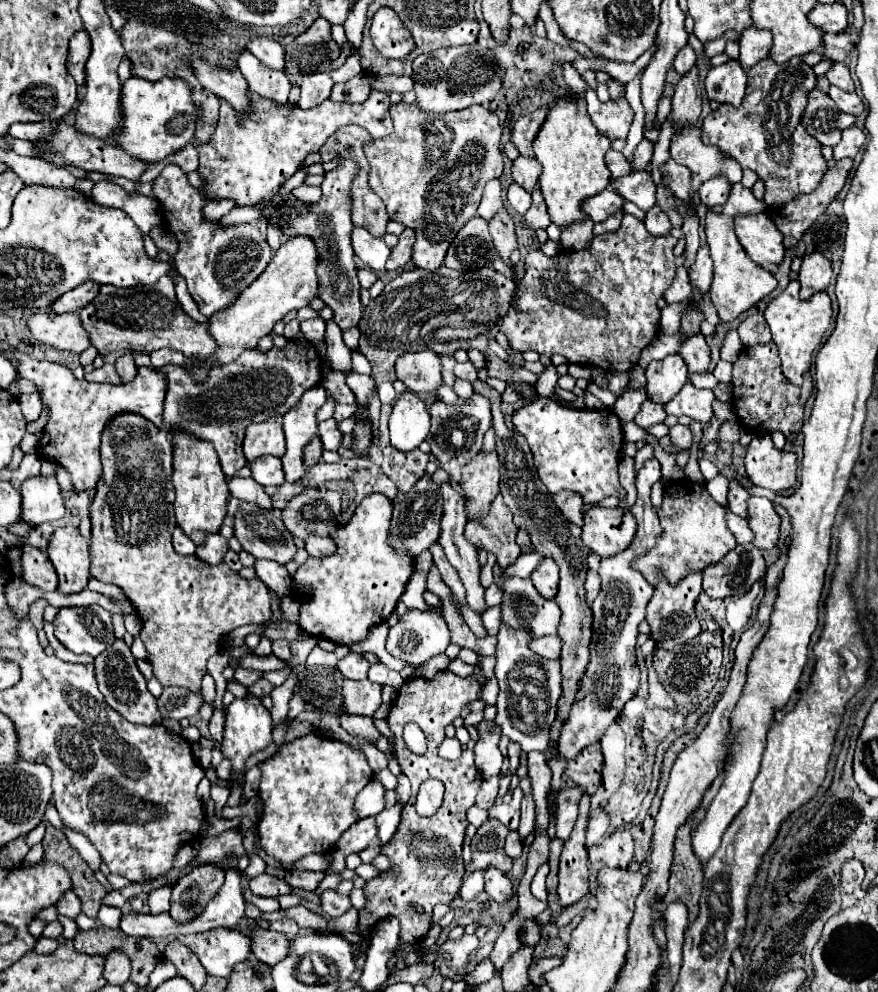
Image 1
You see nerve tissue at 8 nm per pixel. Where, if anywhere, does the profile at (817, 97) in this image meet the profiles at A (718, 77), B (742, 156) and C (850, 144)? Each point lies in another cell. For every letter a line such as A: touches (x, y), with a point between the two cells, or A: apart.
A: apart
B: touches (803, 124)
C: touches (841, 134)

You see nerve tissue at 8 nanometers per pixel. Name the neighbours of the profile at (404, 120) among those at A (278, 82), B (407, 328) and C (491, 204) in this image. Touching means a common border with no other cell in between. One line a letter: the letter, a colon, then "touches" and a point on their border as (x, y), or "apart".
A: apart
B: touches (426, 268)
C: touches (483, 193)

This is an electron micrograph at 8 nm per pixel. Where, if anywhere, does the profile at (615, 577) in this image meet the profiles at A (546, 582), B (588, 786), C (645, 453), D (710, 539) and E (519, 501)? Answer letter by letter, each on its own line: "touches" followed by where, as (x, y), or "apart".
A: apart
B: touches (582, 750)
C: touches (644, 463)
D: touches (648, 551)
E: touches (587, 664)

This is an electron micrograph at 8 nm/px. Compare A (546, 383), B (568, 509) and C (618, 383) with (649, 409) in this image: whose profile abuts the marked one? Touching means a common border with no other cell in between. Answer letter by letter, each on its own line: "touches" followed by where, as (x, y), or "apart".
A: apart
B: apart
C: apart

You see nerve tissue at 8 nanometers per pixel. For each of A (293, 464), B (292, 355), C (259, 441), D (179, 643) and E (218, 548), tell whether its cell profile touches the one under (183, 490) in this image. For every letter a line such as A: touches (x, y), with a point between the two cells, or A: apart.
A: apart
B: touches (208, 442)
C: apart
D: touches (171, 479)
E: touches (205, 539)

